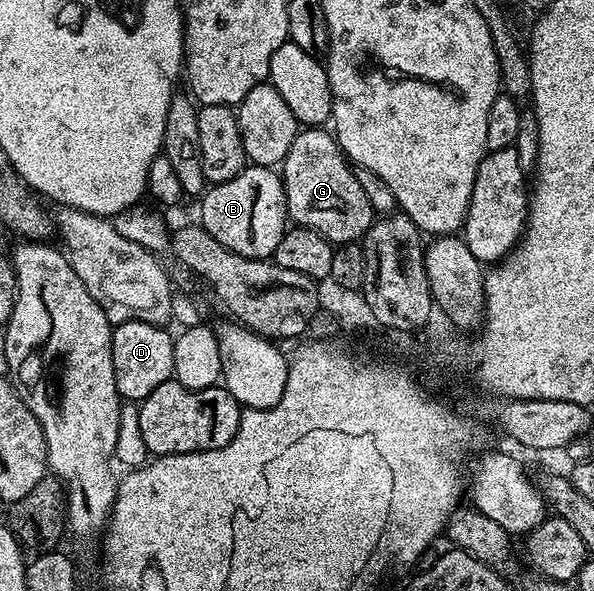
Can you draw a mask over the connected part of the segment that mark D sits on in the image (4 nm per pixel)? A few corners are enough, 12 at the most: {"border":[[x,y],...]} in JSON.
{"border":[[128,320],[111,338],[122,401],[173,376],[174,337]]}

